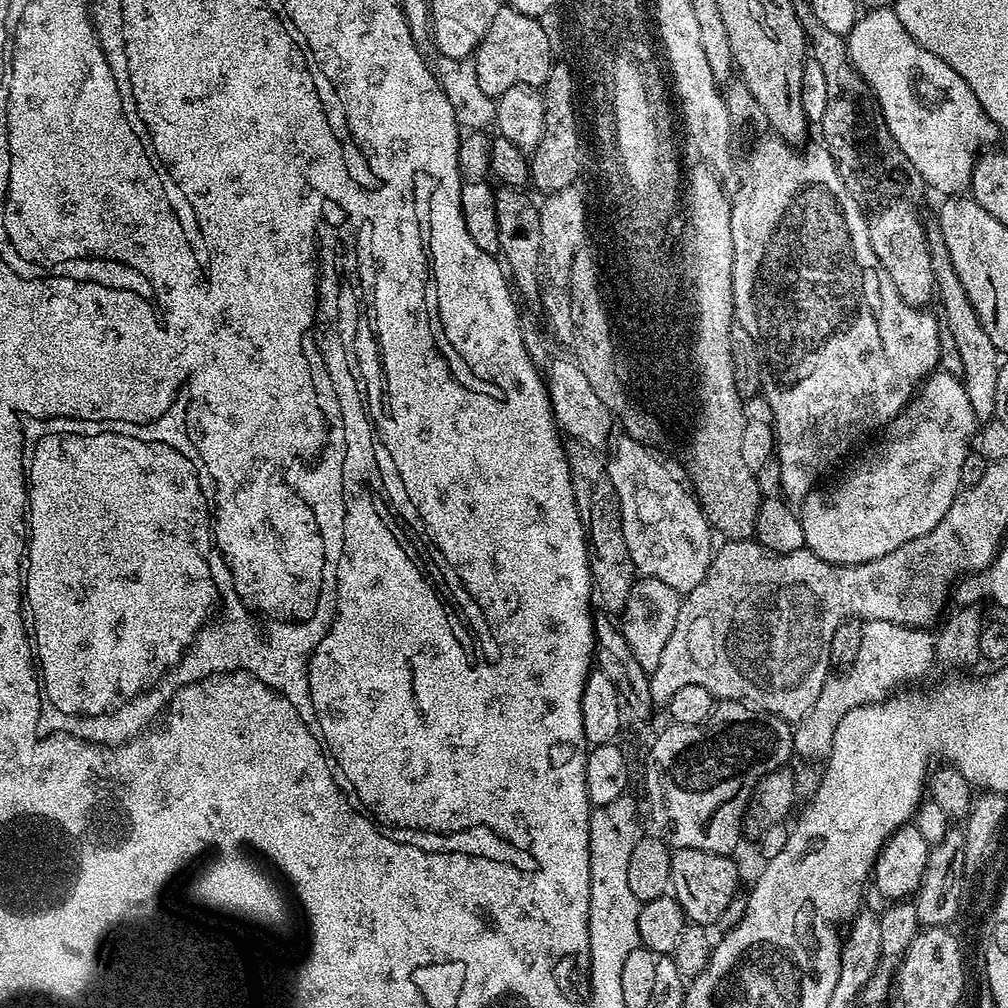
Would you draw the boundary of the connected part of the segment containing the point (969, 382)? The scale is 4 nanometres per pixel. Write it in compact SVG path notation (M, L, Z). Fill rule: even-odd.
M929 227L927 233L930 267L934 270L934 282L936 283L934 292L938 297L938 304L940 300L941 306L944 307L944 320L942 316L942 324L946 329L947 339L949 336L956 343L956 356L960 359L960 370L958 369L958 372L962 377L966 395L970 398L971 409L974 410L977 421L983 422L993 419L996 415L994 397L998 390L998 370L1000 369L1002 353L994 346L994 342L990 342L990 334L986 334L986 330L982 330L982 322L978 322L978 314L974 314L974 308L970 306L970 298L966 298L966 290L962 290L962 280L958 278L958 272L954 270L954 264L950 262L950 252L946 250L946 242L942 238L939 227Z

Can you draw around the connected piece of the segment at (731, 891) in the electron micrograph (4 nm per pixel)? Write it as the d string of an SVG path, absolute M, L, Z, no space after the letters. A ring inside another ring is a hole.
M677 848L672 852L668 879L670 894L678 902L678 906L682 906L685 917L691 923L715 925L722 910L726 910L726 906L730 906L730 902L741 891L740 868L734 861L732 856L693 848Z

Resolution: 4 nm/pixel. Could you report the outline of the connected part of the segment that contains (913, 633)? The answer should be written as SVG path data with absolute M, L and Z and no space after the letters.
M869 620L867 623L864 624L864 633L862 634L862 646L858 649L858 658L854 658L854 662L848 668L843 669L839 674L832 674L829 675L828 681L822 686L822 694L818 694L818 702L814 702L814 706L812 709L806 713L806 715L798 721L795 725L793 734L792 734L792 751L795 753L797 757L801 756L804 760L820 760L819 762L827 761L828 755L830 754L830 746L834 742L834 730L838 730L838 722L842 722L842 718L846 718L846 714L850 714L850 710L854 710L855 708L865 708L867 704L877 704L879 700L887 700L889 696L893 695L897 690L903 689L905 686L903 684L908 684L911 680L920 680L923 678L924 675L928 672L928 667L933 667L934 661L936 659L936 641L934 639L933 633L931 631L922 629L922 628L907 628L906 626L902 626L901 624L895 624L894 622L882 622L881 620Z

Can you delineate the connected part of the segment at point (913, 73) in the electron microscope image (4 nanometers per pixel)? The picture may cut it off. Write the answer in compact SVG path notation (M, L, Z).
M892 6L865 11L857 19L856 25L848 31L846 39L848 56L852 59L853 66L860 71L864 81L876 95L882 114L886 118L886 126L890 126L890 134L894 134L894 142L902 146L906 158L912 160L917 177L923 183L925 180L930 187L945 192L945 197L951 198L963 193L971 185L978 157L992 146L987 144L994 143L1002 135L996 121L989 116L982 102L978 102L974 90L966 86L966 78L962 78L958 70L946 66L946 62L942 62L938 54L930 54L926 46L914 42L914 38L904 29L895 7Z

